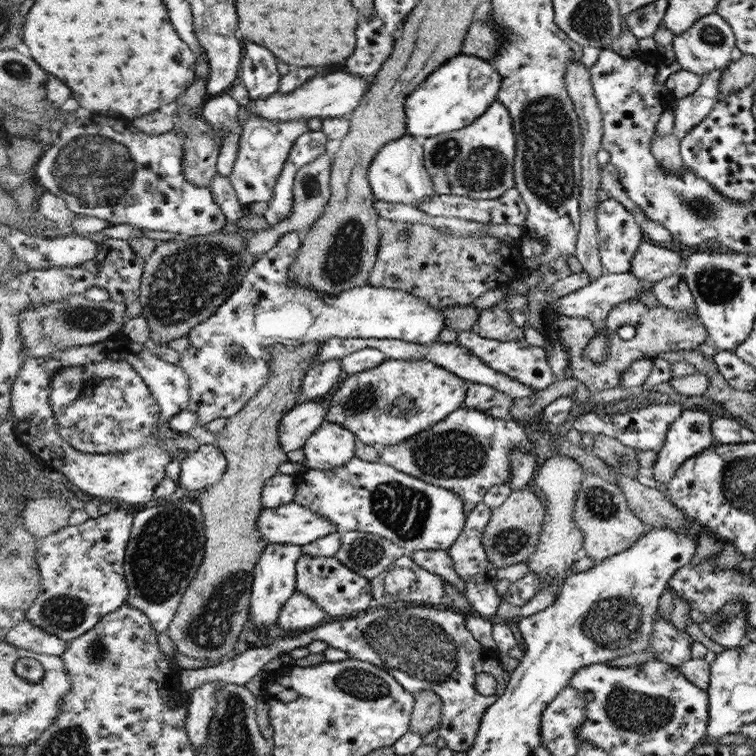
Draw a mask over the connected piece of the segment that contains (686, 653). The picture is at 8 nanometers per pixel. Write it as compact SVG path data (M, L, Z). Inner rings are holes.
M656 616L655 634L652 635L650 650L654 652L654 660L664 661L671 666L680 667L692 659L690 648L694 642L686 631L674 627L672 621Z

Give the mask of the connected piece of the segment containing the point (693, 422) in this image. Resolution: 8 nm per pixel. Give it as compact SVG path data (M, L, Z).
M701 409L684 410L671 424L664 447L657 451L658 460L652 466L652 477L666 484L688 459L714 445L711 424L715 418Z

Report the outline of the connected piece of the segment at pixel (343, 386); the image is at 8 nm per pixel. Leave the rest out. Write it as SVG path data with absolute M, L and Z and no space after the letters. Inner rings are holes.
M385 360L364 372L344 376L336 392L330 393L326 420L344 425L350 432L355 433L355 438L364 444L378 449L388 445L407 442L412 436L434 427L460 408L466 396L466 382L456 373L448 372L440 365L427 360Z

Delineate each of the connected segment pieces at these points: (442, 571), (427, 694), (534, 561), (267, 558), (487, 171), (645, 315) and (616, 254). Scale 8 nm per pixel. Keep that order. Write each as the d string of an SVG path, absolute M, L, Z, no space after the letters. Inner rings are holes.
M418 550L410 554L412 561L424 570L440 576L446 583L464 593L464 580L456 576L453 559L447 550Z
M432 690L414 693L415 706L411 714L410 732L426 735L440 726L442 698Z
M557 454L544 462L534 482L539 491L548 500L548 520L544 523L543 537L539 540L538 548L532 554L530 560L526 560L528 571L541 579L540 591L527 604L520 608L521 617L528 618L552 607L558 602L559 589L569 578L572 565L575 564L584 551L584 534L580 531L574 516L575 499L580 488L583 487L585 477L584 467L578 460L568 455Z
M267 544L255 565L252 584L251 614L254 628L270 628L277 624L283 605L295 595L298 590L298 570L295 568L303 555L299 545Z
M500 102L492 103L487 113L460 131L434 136L424 141L426 166L435 182L436 195L493 200L514 188L514 132L509 110Z
M639 298L628 299L616 305L608 314L606 321L606 339L609 341L608 359L606 361L586 360L584 350L588 342L598 336L596 326L592 326L590 319L581 318L576 322L576 326L562 326L562 316L556 316L556 312L548 314L549 326L554 337L560 338L568 349L568 365L570 373L575 379L586 385L590 393L608 388L620 386L620 378L623 378L624 371L636 360L648 358L648 356L658 356L663 352L672 352L672 350L690 350L698 349L704 342L709 342L709 334L700 320L699 316L692 317L686 311L676 311L664 305L647 305ZM620 326L634 326L636 336L632 340L622 340L618 334Z
M608 199L597 206L596 222L602 266L608 273L630 273L632 259L635 258L640 243L646 240L635 215L619 201Z

